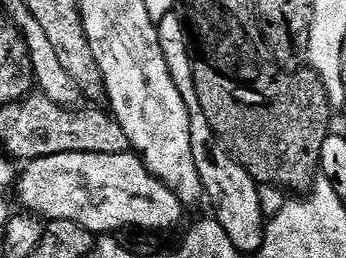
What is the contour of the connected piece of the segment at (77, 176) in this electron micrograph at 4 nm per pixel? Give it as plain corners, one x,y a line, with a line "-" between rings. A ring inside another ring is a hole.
134,152
121,155
100,153
62,153
39,157
26,162
27,169
17,177
17,201
24,210
30,211
47,221
69,219
81,223
96,235
111,235
125,227
141,227
156,231
168,231
183,217
185,206
178,195
161,179
157,178
143,164
143,158

